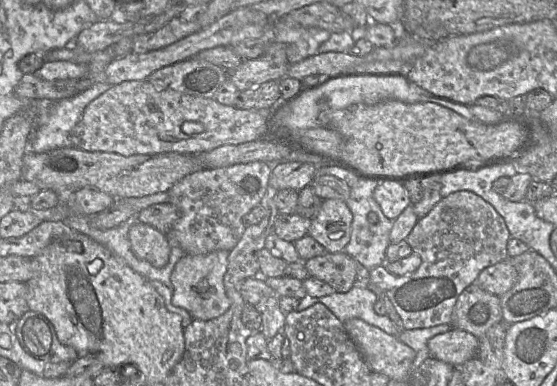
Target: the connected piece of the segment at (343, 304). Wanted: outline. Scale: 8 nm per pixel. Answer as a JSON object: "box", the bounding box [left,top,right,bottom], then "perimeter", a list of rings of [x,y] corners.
{"box":[296,284,399,335],"perimeter":[[[354,284],[345,293],[334,292],[322,297],[311,297],[308,294],[300,299],[296,311],[302,311],[316,303],[325,305],[342,323],[352,318],[359,318],[376,326],[389,335],[399,334],[391,319],[380,316],[374,311],[377,296],[370,289]]]}

